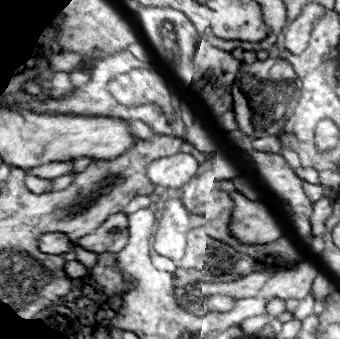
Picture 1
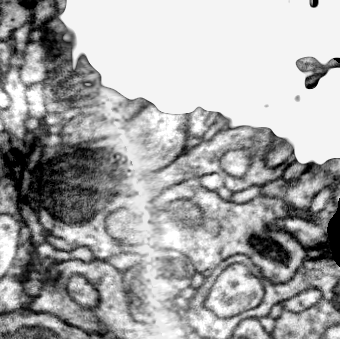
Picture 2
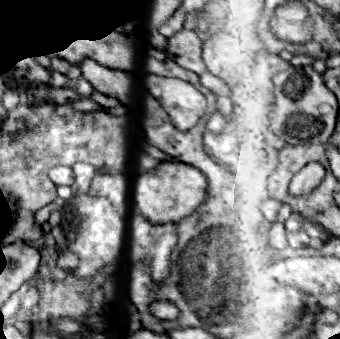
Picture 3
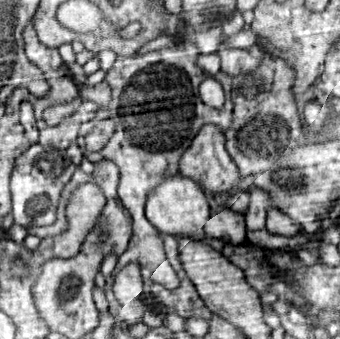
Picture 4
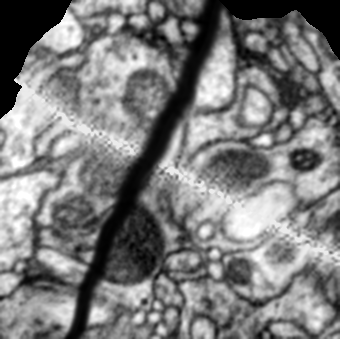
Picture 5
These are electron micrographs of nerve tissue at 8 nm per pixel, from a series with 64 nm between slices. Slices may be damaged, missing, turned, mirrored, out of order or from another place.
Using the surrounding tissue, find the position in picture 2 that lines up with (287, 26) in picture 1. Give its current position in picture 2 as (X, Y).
(185, 325)

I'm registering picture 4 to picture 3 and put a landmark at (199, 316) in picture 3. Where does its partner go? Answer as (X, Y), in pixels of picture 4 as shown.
(190, 79)

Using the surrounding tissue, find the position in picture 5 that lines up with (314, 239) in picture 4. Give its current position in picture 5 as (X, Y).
(160, 36)

